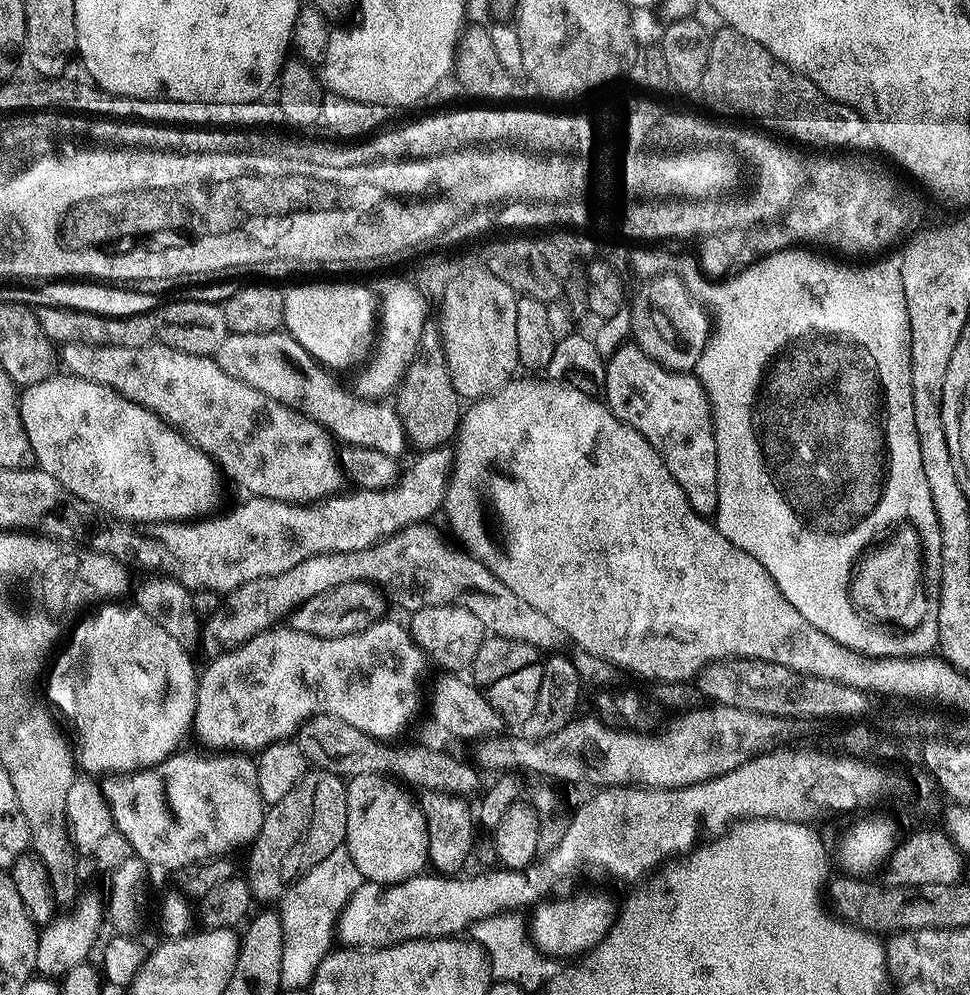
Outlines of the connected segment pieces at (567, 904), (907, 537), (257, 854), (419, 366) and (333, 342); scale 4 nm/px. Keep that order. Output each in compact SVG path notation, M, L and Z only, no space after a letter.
M588 892L585 896L572 896L569 900L552 900L545 899L543 902L537 903L531 909L532 920L530 916L530 935L533 944L549 958L557 958L556 956L572 956L568 958L579 958L585 952L592 951L596 945L600 944L608 937L608 932L612 928L612 923L618 915L618 904L615 904L610 897L604 892Z
M910 524L893 527L883 538L865 548L852 565L852 576L846 585L852 607L869 617L872 615L876 620L914 619L916 607L924 600L920 568L922 569L920 536Z
M309 770L298 786L294 786L294 790L282 798L282 802L271 805L265 811L262 826L247 853L246 879L253 901L280 901L304 873L342 847L347 838L345 785L345 781L333 772Z
M435 323L424 325L419 349L413 356L416 357L413 360L411 357L410 363L403 369L402 379L395 389L394 407L411 447L413 444L416 450L442 448L455 437L460 425L462 398L450 382L444 348L440 345L440 334Z
M296 284L293 288L285 287L284 294L284 322L283 327L289 336L294 337L302 347L315 358L321 366L344 366L351 362L359 352L371 328L374 328L376 304L374 292L363 288L360 284Z

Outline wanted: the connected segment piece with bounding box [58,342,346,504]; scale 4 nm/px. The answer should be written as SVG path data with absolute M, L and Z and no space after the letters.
M159 342L147 344L144 348L65 344L59 349L58 356L64 359L68 367L65 368L67 375L113 388L127 400L133 400L135 404L158 414L173 428L179 428L193 444L207 452L223 471L225 468L245 488L248 496L265 496L287 504L315 504L337 495L341 491L340 483L345 483L346 476L338 459L337 445L321 424L287 408L274 398L266 398L262 390L254 390L254 386L246 386L246 382L230 378L230 374L226 374L226 370L222 370L212 356L186 354Z

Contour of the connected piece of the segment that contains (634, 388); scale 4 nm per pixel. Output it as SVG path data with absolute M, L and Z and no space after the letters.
M627 342L611 357L607 357L605 366L605 386L602 391L603 399L608 408L618 419L626 422L666 462L666 470L674 474L674 482L682 486L682 494L690 502L690 506L699 516L705 518L715 517L718 506L718 466L716 465L716 439L712 433L712 409L708 405L708 396L704 393L699 379L687 372L671 372L658 362L651 360L647 354L636 347L635 343Z

